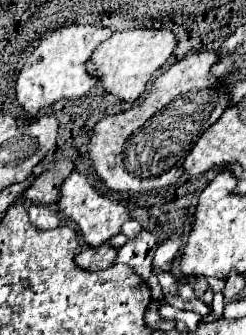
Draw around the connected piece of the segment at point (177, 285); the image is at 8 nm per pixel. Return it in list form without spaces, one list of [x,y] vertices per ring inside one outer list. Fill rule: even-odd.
[[[157,272],[157,278],[159,278],[159,284],[161,284],[161,290],[165,294],[165,300],[175,306],[175,308],[181,308],[181,310],[193,310],[201,316],[207,316],[211,314],[209,306],[201,300],[197,300],[193,288],[189,286],[189,282],[179,282],[175,276],[171,276],[169,272]]]

